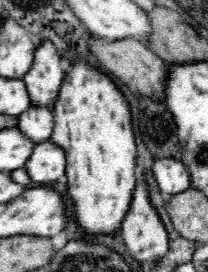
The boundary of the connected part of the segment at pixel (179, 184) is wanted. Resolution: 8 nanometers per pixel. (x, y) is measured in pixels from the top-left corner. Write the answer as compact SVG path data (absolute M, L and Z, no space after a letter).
M170 157L154 159L152 172L156 176L158 187L165 195L172 196L192 188L190 172L182 160Z

